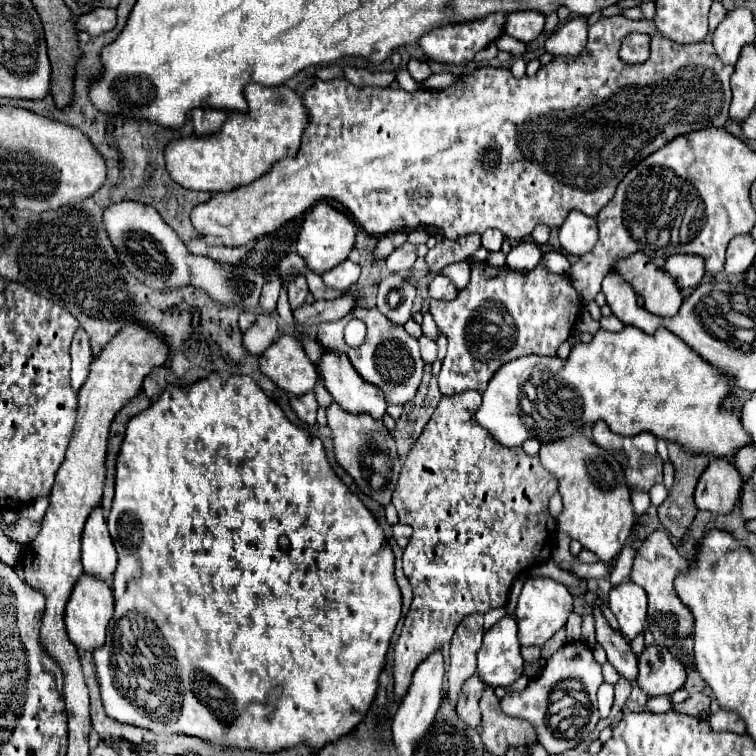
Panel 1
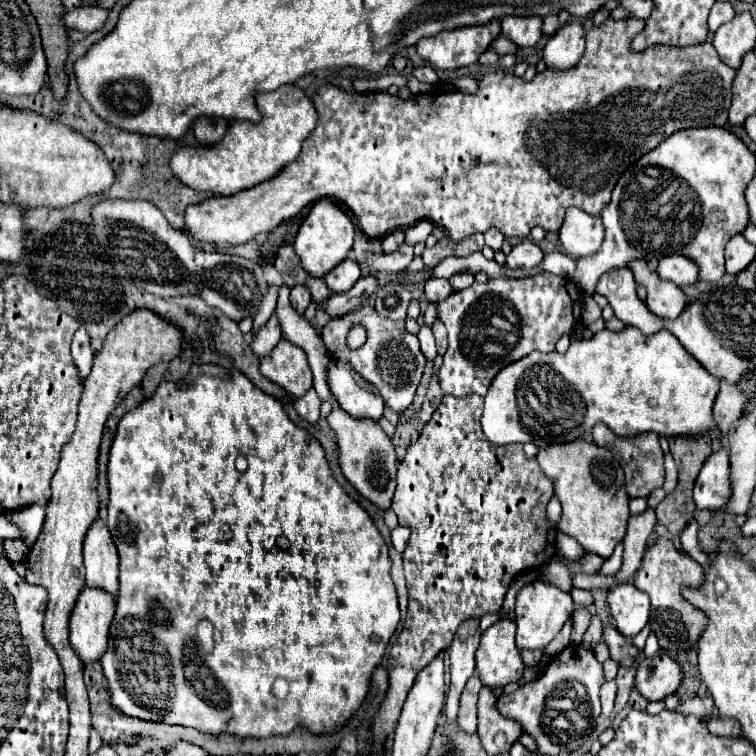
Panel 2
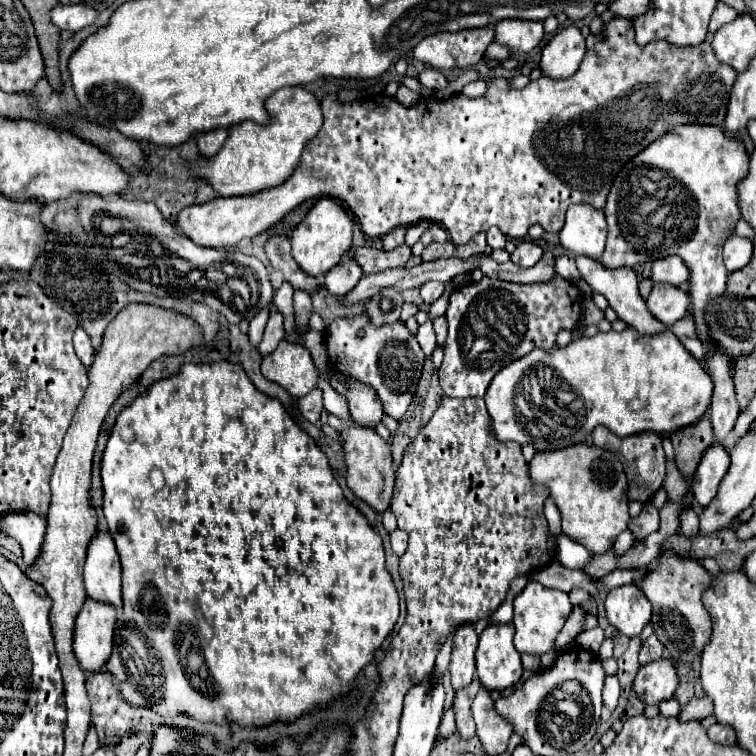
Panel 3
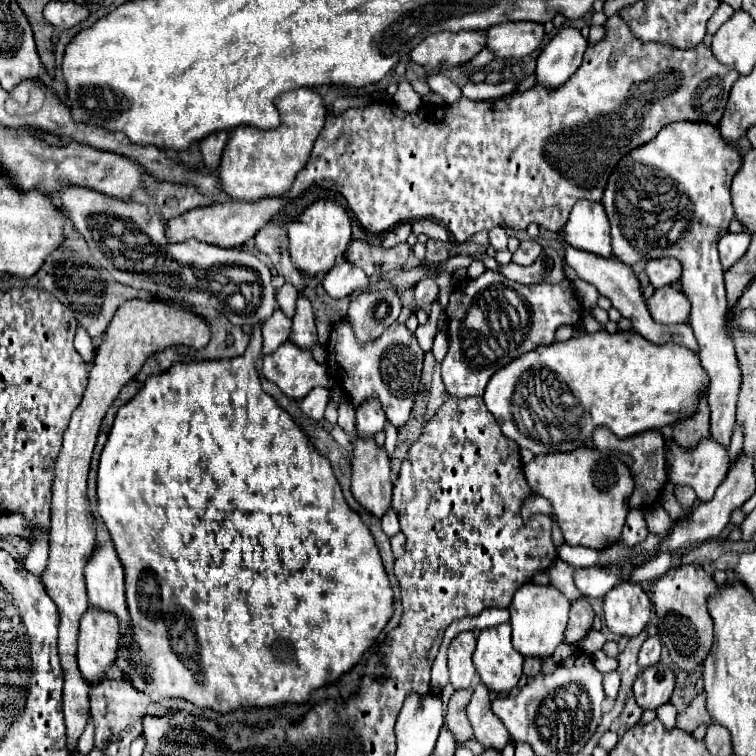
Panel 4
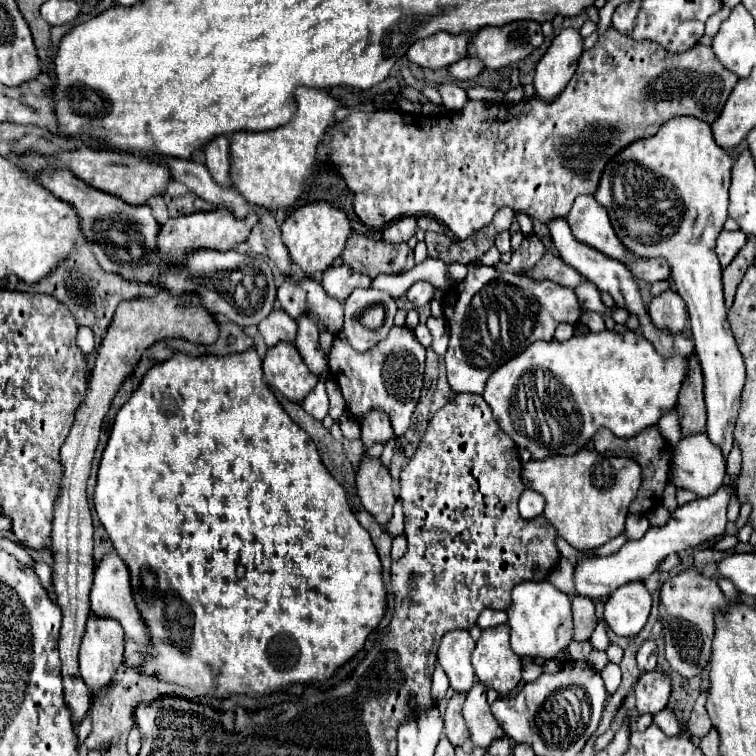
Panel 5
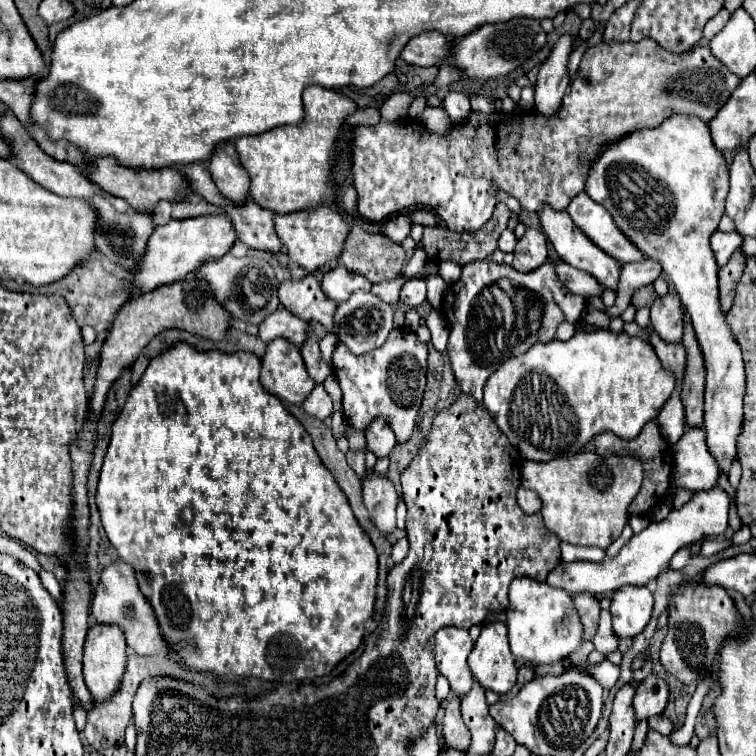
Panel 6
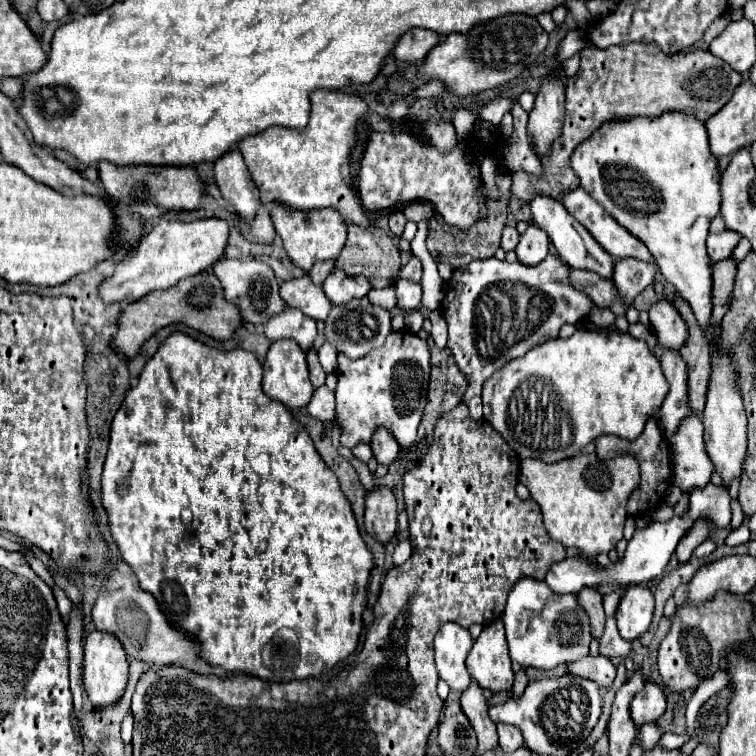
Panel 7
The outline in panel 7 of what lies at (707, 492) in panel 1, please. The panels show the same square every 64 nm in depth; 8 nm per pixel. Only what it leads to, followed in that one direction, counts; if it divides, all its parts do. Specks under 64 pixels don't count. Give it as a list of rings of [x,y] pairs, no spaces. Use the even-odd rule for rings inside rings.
[[[686,418],[680,424],[680,432],[672,436],[672,470],[674,470],[674,486],[684,492],[694,488],[704,488],[710,482],[714,472],[714,464],[710,462],[704,448],[704,426],[700,418]]]

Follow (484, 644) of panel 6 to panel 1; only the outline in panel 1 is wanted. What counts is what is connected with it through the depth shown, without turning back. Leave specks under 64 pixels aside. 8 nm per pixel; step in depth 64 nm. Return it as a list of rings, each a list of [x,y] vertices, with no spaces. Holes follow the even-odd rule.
[[[504,616],[484,634],[482,648],[478,652],[478,676],[484,684],[510,686],[522,674],[522,656],[520,644],[516,638],[516,620],[512,616]]]

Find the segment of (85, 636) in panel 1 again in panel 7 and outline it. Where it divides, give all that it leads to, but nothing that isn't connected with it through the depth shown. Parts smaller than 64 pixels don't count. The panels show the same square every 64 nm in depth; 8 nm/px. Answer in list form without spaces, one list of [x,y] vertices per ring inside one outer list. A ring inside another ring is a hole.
[[[92,630],[84,638],[84,688],[94,708],[104,708],[108,704],[114,704],[114,700],[120,700],[126,682],[128,682],[128,658],[122,648],[122,642],[108,632]]]

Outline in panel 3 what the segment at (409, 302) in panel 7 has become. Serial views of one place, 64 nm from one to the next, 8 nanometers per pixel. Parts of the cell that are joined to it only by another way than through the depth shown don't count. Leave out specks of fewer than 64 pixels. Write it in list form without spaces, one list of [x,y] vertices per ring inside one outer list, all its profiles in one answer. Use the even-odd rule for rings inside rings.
[[[428,282],[428,284],[422,284],[420,288],[420,296],[426,304],[432,304],[434,300],[438,300],[442,294],[444,294],[444,284],[442,282]]]

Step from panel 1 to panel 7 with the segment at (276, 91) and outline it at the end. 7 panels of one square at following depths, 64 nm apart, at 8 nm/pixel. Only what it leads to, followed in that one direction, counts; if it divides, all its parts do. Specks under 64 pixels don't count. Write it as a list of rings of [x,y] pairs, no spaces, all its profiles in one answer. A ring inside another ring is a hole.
[[[314,90],[310,94],[310,122],[304,130],[272,126],[260,134],[246,136],[238,142],[238,150],[254,178],[262,204],[276,202],[286,208],[314,210],[334,208],[346,220],[370,228],[366,210],[362,208],[356,190],[352,188],[348,156],[356,142],[356,126],[368,106],[362,98],[346,92]]]

